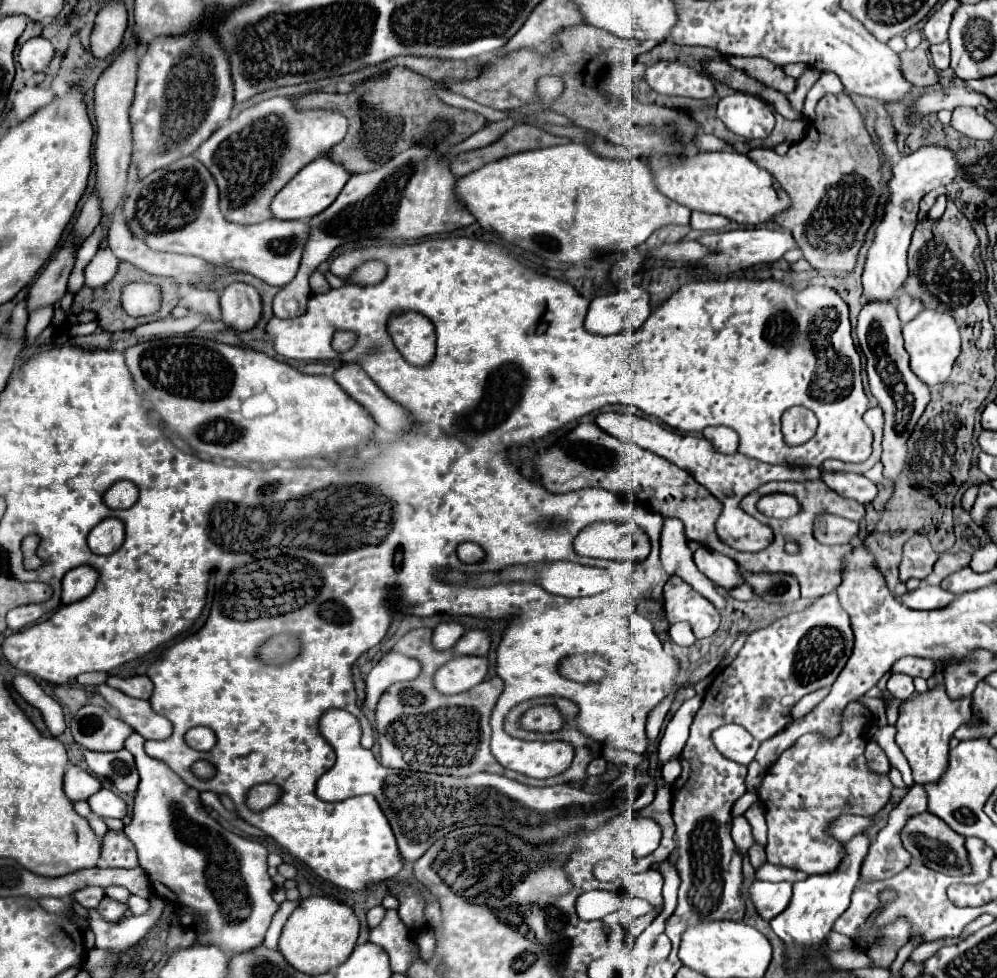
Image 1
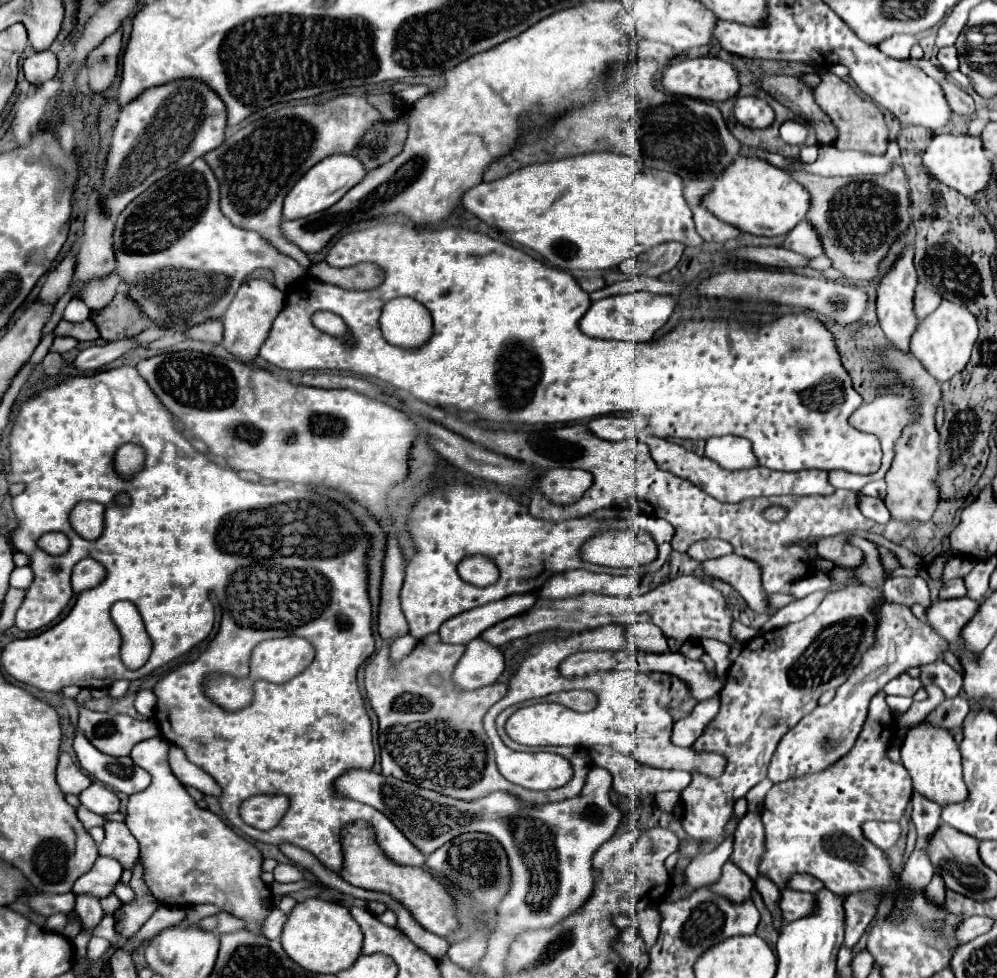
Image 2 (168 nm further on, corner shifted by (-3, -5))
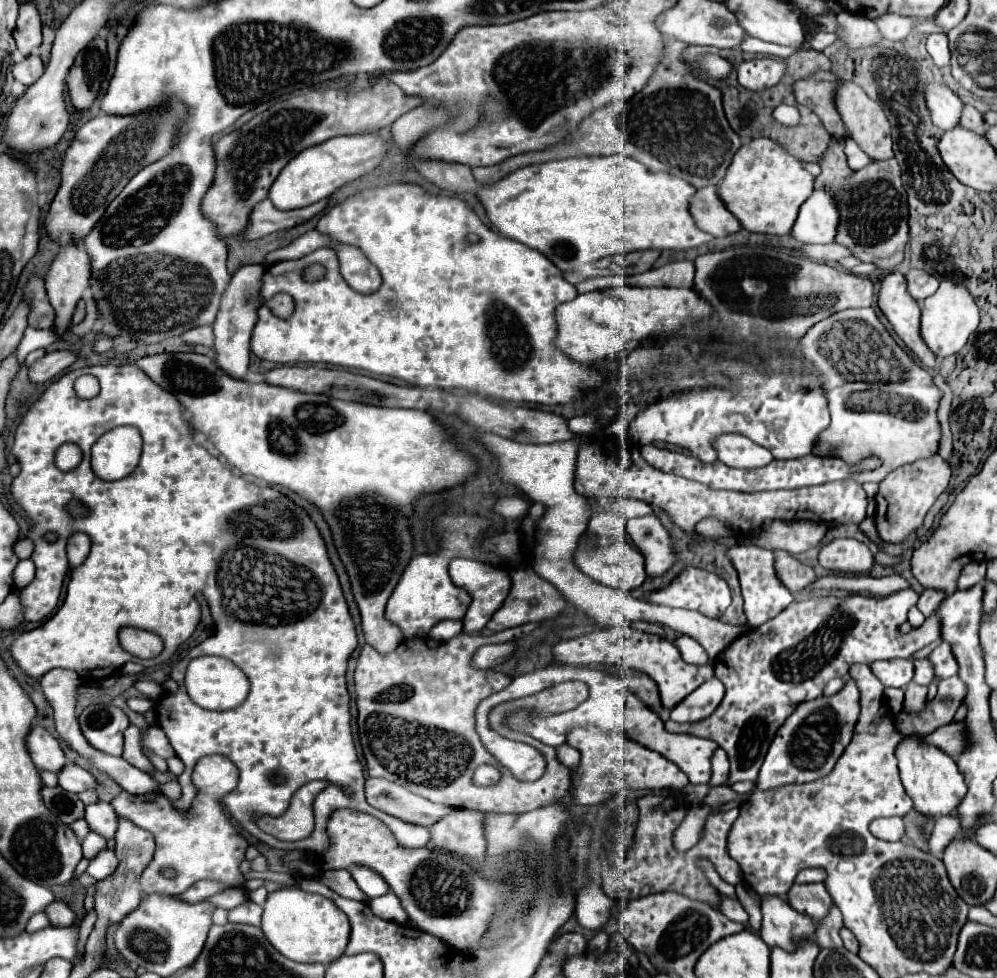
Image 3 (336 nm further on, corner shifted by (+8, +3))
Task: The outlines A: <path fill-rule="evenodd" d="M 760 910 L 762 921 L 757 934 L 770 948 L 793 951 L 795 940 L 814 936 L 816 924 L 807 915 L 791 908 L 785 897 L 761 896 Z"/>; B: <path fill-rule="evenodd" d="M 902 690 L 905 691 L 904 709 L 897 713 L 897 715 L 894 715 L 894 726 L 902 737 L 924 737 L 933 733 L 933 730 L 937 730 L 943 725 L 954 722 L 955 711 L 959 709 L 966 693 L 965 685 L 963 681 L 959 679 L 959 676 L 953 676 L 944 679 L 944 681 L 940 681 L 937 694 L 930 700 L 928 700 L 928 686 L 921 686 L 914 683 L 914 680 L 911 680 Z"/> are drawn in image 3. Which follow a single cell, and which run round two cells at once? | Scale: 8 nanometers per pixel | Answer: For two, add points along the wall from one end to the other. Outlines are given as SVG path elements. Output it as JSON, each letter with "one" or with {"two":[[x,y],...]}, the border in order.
{"A":"one","B":{"two":[[928,700],[920,709],[915,711],[903,709]]}}

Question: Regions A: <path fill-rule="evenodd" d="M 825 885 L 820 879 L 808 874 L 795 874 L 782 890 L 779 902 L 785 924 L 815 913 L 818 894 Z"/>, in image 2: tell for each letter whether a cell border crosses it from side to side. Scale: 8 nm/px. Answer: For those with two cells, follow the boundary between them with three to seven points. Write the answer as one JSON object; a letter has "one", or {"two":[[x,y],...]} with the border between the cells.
{"A":{"two":[[787,888],[813,892],[815,894]]}}

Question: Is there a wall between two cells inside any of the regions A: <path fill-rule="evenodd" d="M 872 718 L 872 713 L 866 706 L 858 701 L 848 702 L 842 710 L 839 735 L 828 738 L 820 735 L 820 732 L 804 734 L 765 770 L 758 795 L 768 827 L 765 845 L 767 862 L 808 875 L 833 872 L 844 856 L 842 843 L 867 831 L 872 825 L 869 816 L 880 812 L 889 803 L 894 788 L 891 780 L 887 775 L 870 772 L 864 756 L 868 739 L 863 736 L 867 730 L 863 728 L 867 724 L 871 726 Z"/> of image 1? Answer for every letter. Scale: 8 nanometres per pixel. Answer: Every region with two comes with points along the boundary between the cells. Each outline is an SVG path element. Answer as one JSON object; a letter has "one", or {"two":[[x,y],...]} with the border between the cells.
{"A":{"two":[[868,816],[842,813],[833,819],[825,830],[830,836],[842,842]]}}

